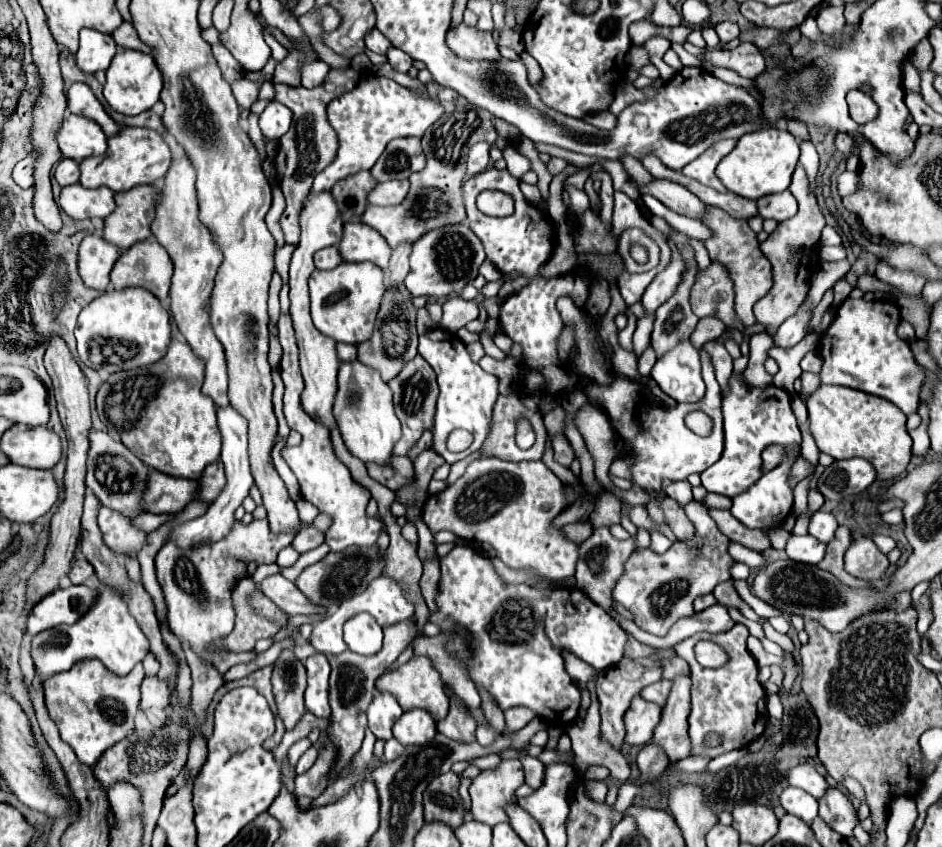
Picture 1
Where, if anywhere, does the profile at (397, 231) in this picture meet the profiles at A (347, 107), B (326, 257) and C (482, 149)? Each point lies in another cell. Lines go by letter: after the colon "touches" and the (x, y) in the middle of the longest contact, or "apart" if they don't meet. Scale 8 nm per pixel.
A: touches (434, 121)
B: apart
C: touches (469, 154)

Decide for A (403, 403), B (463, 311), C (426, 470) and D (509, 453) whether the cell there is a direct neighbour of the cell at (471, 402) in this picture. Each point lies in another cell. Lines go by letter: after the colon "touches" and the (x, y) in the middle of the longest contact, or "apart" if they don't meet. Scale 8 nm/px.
A: touches (437, 385)
B: touches (446, 329)
C: touches (437, 453)
D: touches (490, 421)

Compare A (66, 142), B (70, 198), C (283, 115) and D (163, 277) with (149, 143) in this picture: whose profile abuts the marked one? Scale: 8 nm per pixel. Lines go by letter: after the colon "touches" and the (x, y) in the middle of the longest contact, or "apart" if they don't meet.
A: touches (98, 155)
B: touches (97, 187)
C: apart
D: apart

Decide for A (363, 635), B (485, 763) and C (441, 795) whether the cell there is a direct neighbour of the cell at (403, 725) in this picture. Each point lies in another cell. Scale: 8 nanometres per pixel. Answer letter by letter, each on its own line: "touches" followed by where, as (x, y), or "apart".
A: apart
B: apart
C: apart

